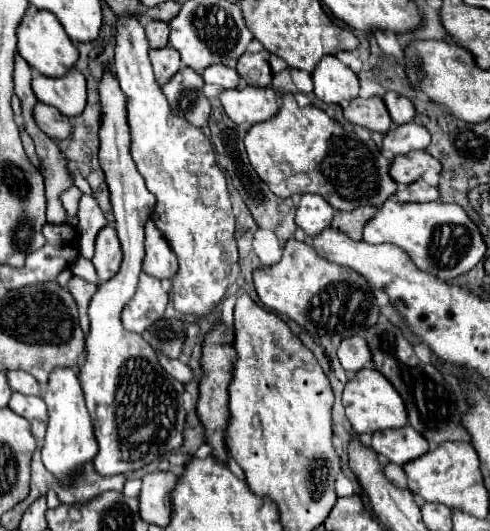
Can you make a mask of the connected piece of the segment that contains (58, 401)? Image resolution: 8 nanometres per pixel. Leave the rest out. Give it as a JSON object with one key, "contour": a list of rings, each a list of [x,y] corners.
{"contour":[[[55,368],[51,372],[49,382],[47,382],[45,402],[49,408],[49,424],[47,424],[47,436],[43,442],[43,450],[41,450],[43,464],[63,484],[67,484],[69,478],[77,474],[85,462],[91,462],[97,452],[97,440],[93,436],[93,424],[85,408],[83,390],[71,368]]]}

